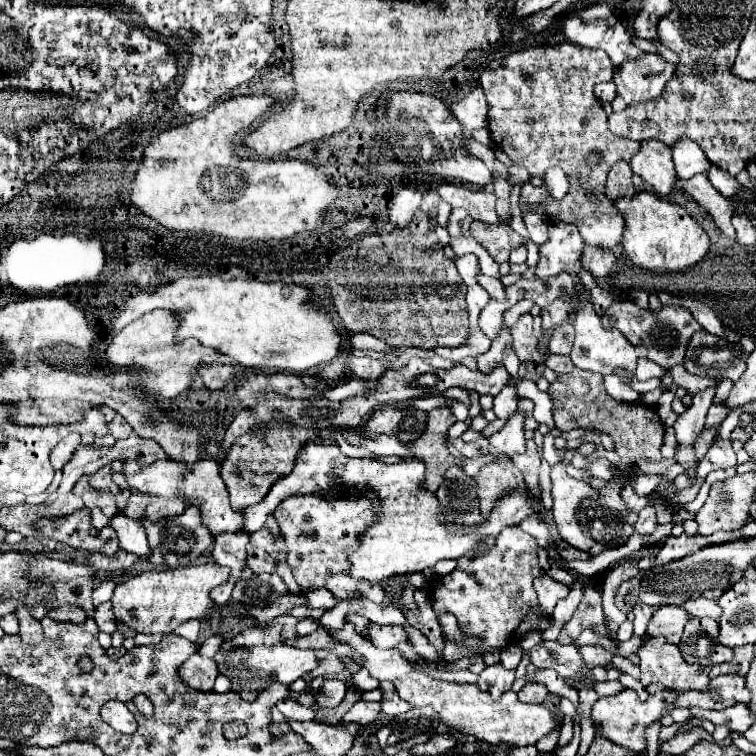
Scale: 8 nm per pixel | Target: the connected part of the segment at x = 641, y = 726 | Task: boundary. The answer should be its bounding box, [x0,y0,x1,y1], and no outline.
[591,689,677,753]

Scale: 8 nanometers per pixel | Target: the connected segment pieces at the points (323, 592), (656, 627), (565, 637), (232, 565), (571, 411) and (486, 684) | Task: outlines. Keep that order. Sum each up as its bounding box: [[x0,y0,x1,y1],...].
[[297,587,339,609],[647,605,689,643],[557,587,605,645],[209,531,249,579],[549,369,665,475],[477,663,515,699]]

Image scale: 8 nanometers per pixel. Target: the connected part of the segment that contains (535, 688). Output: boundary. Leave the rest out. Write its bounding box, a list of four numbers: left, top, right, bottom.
[517,683,549,705]

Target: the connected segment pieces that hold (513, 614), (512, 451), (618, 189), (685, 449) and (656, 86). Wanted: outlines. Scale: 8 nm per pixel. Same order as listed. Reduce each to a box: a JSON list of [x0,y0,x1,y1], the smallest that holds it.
[[435,527,551,647],[489,413,525,455],[607,161,635,199],[673,381,719,475],[613,53,673,105]]

